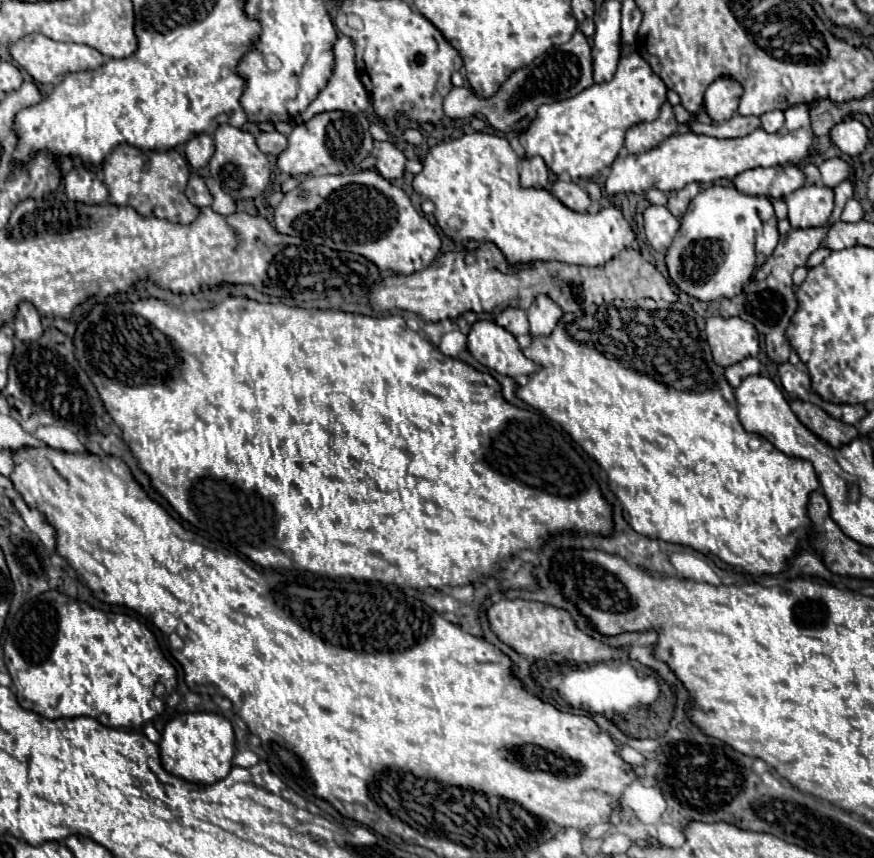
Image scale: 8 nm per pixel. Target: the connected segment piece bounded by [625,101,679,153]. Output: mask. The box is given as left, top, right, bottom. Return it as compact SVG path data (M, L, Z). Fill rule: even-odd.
M669 101L663 103L661 113L655 121L641 121L625 131L625 149L629 153L643 153L653 147L657 147L665 137L673 135L679 129L679 123L675 121L673 107Z

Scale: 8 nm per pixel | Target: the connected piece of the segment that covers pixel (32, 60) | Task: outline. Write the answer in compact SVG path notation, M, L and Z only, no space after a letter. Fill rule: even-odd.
M31 33L27 37L23 37L17 45L11 45L11 55L13 59L31 75L35 82L42 84L59 84L67 75L73 71L91 71L91 69L99 69L105 61L105 57L89 47L89 45L77 45L77 43L59 43L53 41L41 33Z

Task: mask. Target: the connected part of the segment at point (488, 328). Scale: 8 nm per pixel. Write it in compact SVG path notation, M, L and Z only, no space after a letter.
M477 321L469 333L469 351L473 357L501 375L529 377L539 365L525 357L517 339L491 321Z

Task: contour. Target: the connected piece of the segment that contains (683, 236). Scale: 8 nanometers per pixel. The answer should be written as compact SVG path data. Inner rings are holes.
M711 185L691 199L673 245L665 251L665 265L671 281L679 287L679 291L695 297L697 301L735 297L741 293L743 285L751 281L757 265L761 267L773 253L777 239L777 219L769 199L743 195L733 187ZM755 227L763 227L757 233L757 239ZM687 247L689 259L685 259ZM679 249L683 251L683 259L675 259L679 257Z

